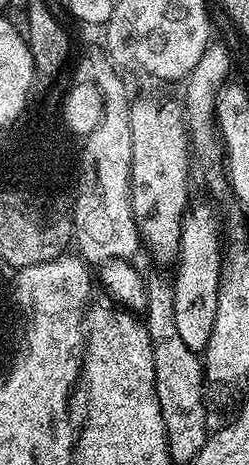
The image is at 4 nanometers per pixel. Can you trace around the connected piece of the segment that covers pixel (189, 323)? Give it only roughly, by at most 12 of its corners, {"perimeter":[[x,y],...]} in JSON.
{"perimeter":[[207,203],[183,217],[173,313],[202,352],[217,317],[219,219]]}

